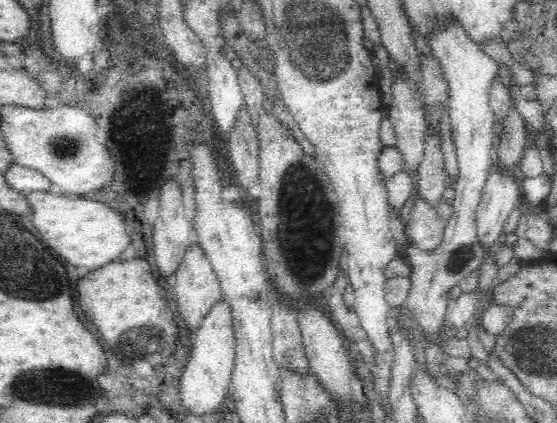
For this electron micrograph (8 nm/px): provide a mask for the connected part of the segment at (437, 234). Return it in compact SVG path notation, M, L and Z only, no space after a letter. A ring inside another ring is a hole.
M418 195L411 208L409 221L404 225L405 235L415 247L429 252L442 242L451 215L453 206L447 203L444 196L433 206Z

